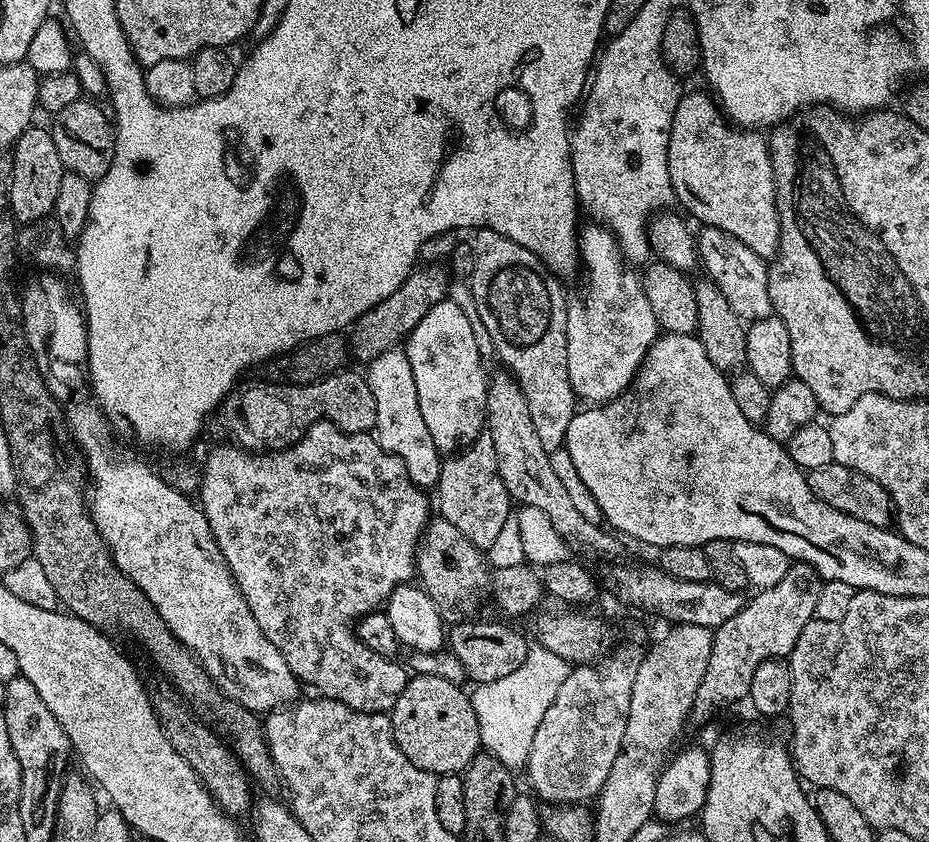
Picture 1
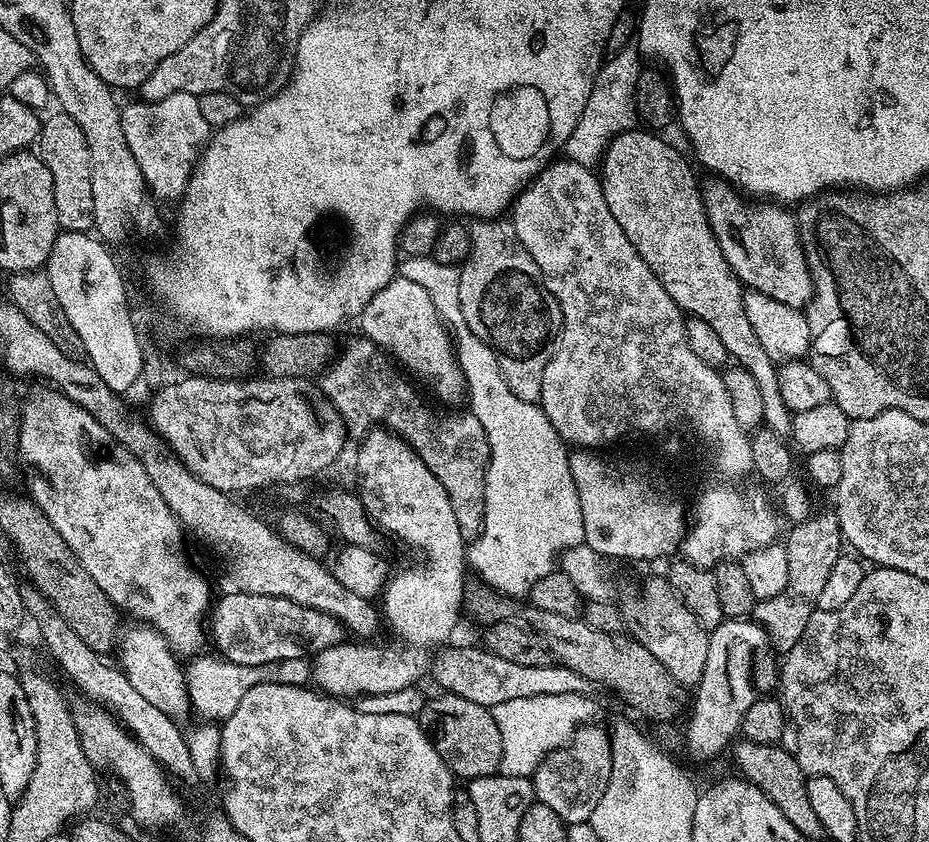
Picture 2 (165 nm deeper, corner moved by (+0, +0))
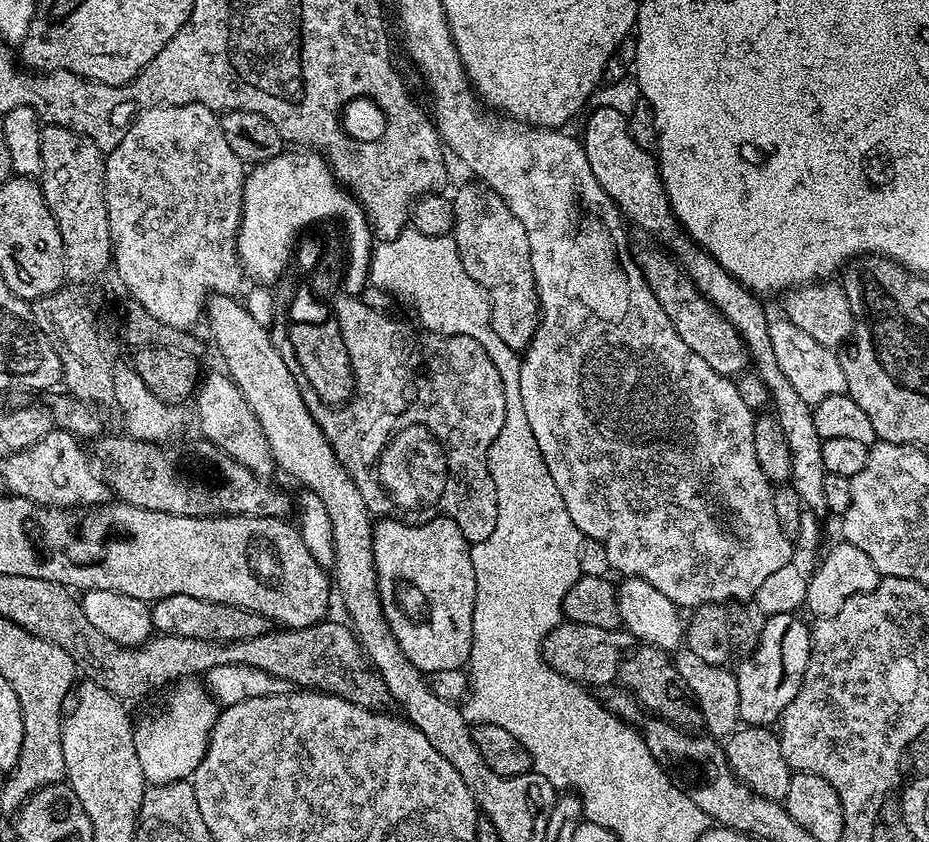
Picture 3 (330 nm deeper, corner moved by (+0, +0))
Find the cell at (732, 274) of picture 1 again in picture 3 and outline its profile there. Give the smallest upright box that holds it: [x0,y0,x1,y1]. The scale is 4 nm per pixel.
[769,318,847,405]

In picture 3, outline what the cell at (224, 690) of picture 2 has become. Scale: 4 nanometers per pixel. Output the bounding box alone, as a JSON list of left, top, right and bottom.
[132,678,218,784]

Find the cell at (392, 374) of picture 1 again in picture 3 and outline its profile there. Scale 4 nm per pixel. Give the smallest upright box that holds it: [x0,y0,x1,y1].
[372,514,476,674]

